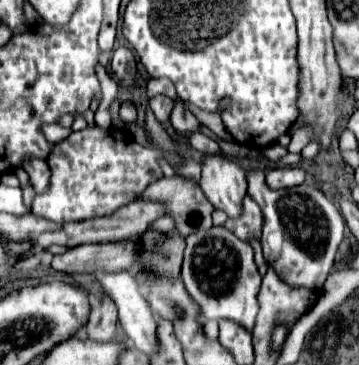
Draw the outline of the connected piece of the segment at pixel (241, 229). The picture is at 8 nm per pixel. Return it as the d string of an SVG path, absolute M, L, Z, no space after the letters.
M246 196L246 198L244 198L244 216L236 219L229 218L224 226L226 226L228 230L232 230L240 240L246 240L246 238L250 238L250 236L258 236L258 238L260 238L262 220L264 220L264 218L260 216L258 204L256 204L250 196Z

